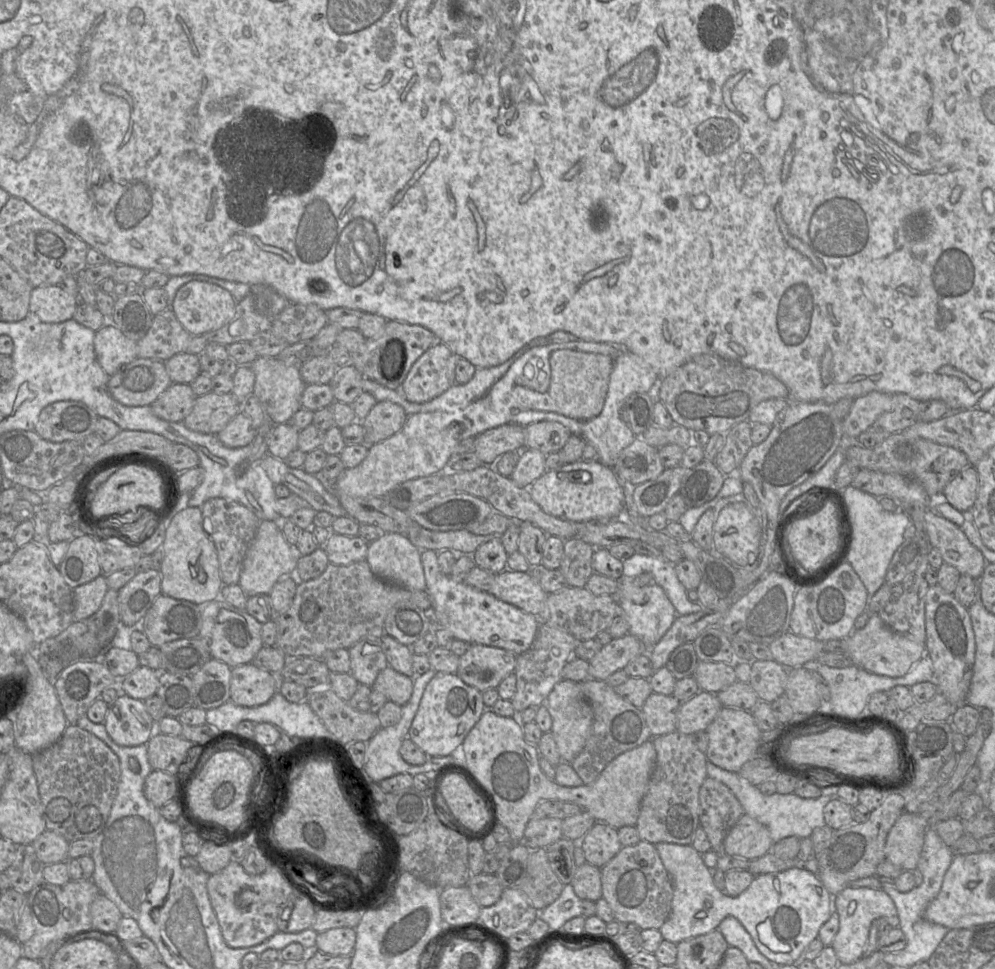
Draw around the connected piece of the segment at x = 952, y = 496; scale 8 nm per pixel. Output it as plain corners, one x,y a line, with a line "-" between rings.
972,465
958,473
943,489
945,500
962,513
969,512
977,498
978,474

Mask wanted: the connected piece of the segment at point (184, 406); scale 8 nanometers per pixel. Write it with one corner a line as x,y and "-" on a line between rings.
172,383
152,404
155,416
170,422
183,422
196,399
190,384

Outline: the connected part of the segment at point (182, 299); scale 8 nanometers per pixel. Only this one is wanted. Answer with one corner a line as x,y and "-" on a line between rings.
192,280
177,290
171,309
182,326
192,336
198,336
217,330
228,323
235,314
236,304
228,290
207,281

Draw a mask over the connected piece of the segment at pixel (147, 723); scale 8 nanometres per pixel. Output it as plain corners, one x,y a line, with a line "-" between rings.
125,693
109,705
103,723
111,739
121,746
146,744
154,734
156,724
144,700
132,698

